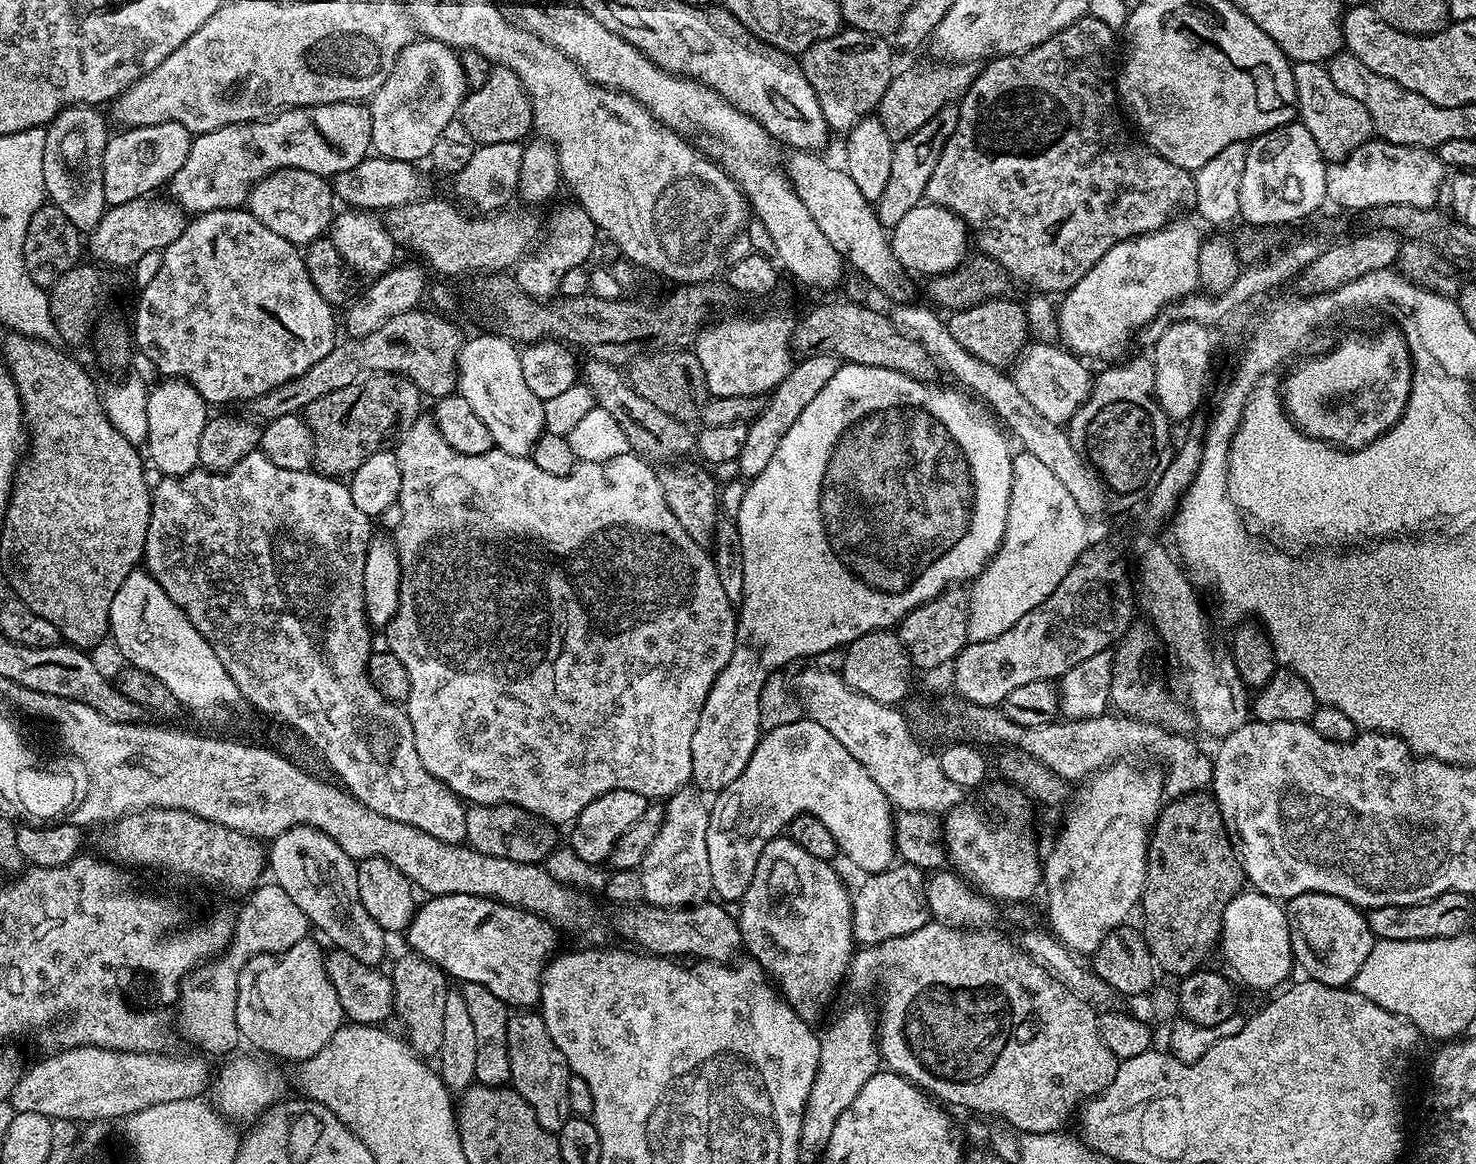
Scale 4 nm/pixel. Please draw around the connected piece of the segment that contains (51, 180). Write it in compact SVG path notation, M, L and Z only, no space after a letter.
M92 106L63 108L47 125L46 150L42 153L42 178L47 199L87 234L98 226L106 210L102 190L102 158L110 129Z

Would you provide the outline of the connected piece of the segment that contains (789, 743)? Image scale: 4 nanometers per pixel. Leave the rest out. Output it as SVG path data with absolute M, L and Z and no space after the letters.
M801 718L798 722L792 722L789 725L778 726L768 731L765 731L761 735L760 742L754 750L754 754L751 755L750 762L747 763L746 768L738 776L734 778L734 782L730 782L730 786L726 786L718 793L715 793L714 799L711 801L710 811L708 814L708 829L706 830L706 850L710 857L710 882L712 883L712 891L721 901L738 902L746 894L746 890L750 886L750 878L754 878L754 866L758 866L758 858L762 854L762 850L770 843L770 841L776 839L787 829L788 824L794 818L799 816L816 816L826 826L826 830L830 830L830 834L834 834L834 842L837 849L845 856L852 864L857 864L861 868L861 873L871 874L873 872L882 872L888 869L893 863L892 855L895 857L898 852L898 837L894 827L894 805L888 801L886 794L882 794L881 787L877 782L874 782L874 778L871 778L867 773L866 768L862 766L856 758L851 757L850 752L843 746L842 742L835 738L834 734L831 734L830 730L827 730L824 726L814 722L807 718Z

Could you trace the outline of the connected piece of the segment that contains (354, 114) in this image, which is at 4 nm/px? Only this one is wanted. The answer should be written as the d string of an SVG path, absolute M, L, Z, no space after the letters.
M353 102L351 104L323 104L322 106L310 106L309 108L286 108L284 111L276 113L276 115L268 117L267 120L251 120L249 124L231 124L230 126L222 126L213 132L199 133L192 141L190 154L186 158L186 162L182 162L182 170L178 170L178 174L174 174L174 178L168 181L166 192L188 214L199 214L210 210L218 210L219 208L242 208L248 203L248 195L251 194L252 187L262 178L266 178L270 173L279 170L279 168L301 168L302 170L310 170L319 176L331 178L338 172L345 172L354 166L358 166L358 162L362 162L370 155L371 148L372 110L367 103Z

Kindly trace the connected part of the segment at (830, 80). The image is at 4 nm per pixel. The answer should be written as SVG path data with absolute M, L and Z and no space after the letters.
M855 30L841 31L829 40L820 40L808 48L802 56L802 67L818 98L818 106L822 106L829 129L836 131L837 128L840 134L847 133L879 105L894 75L892 56L884 42L877 42Z

